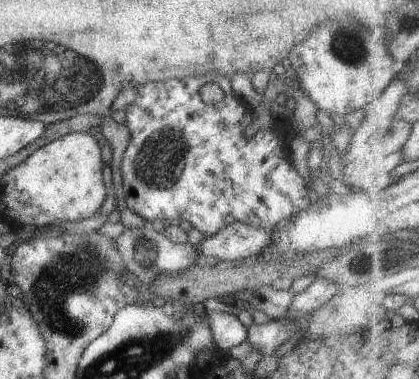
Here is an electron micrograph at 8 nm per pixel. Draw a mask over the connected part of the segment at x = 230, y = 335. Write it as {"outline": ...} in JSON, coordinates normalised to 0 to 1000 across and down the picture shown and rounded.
{"outline":[[[501,810],[489,834],[489,855],[504,871],[504,892],[520,923],[542,926],[551,913],[566,913],[587,897],[585,865],[554,828],[513,821],[513,810]]]}

